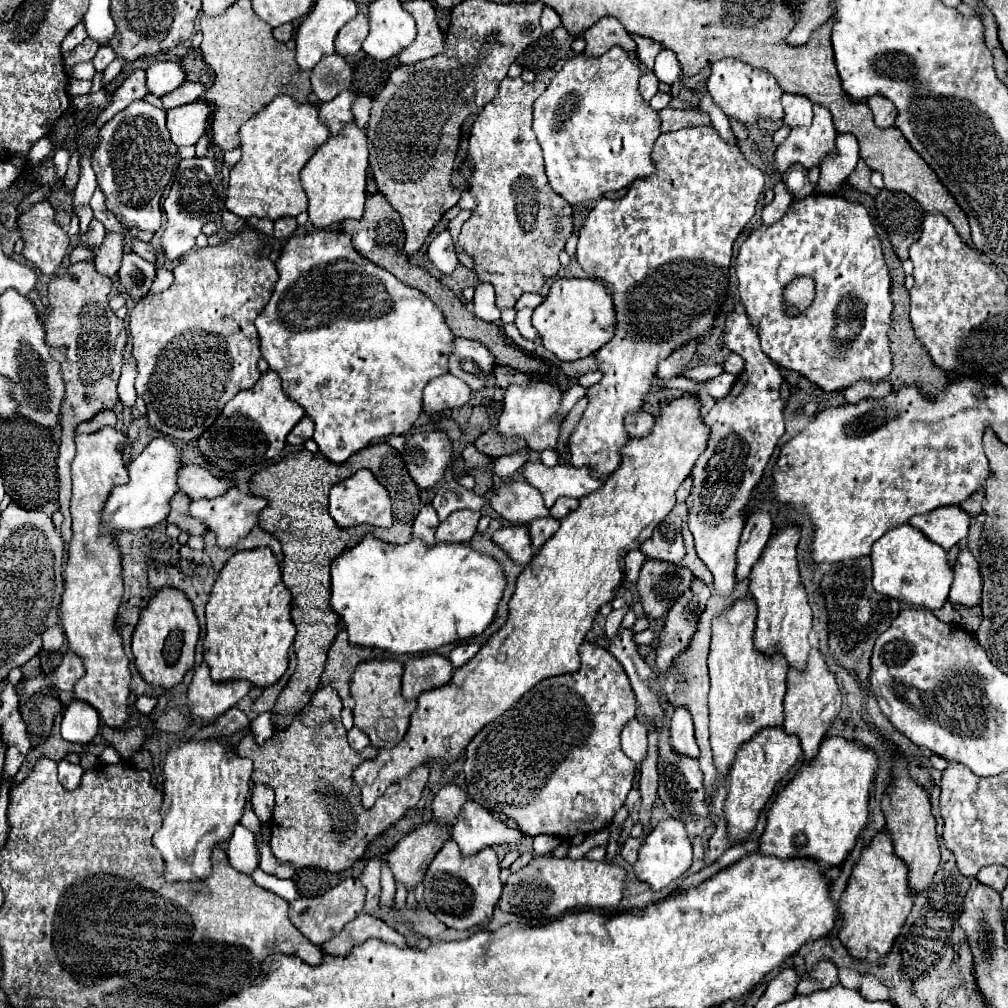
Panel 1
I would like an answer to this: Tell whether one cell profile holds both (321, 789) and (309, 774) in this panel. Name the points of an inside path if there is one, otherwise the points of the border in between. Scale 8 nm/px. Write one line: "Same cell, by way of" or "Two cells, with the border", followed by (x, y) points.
Same cell, by way of (317, 781)

